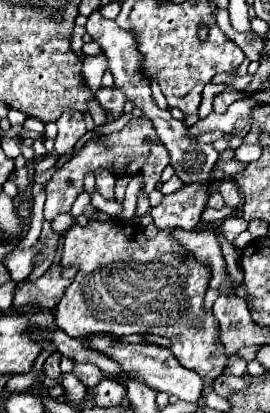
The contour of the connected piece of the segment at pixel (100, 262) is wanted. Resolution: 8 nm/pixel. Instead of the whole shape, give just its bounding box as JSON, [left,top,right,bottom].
[56,206,228,380]

